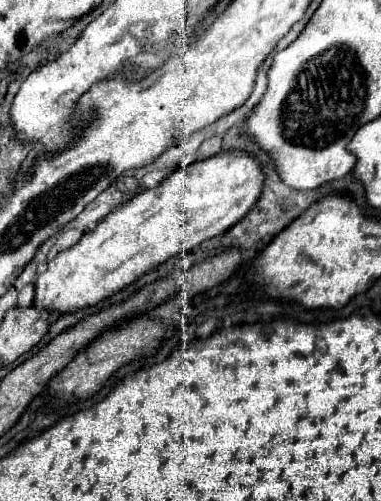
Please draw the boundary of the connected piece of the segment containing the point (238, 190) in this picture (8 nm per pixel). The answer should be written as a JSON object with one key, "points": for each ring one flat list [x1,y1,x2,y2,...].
{"points":[[243,151,219,153,209,159,197,161,189,167,173,171,159,187,135,195,125,207,109,213,103,221,99,221,99,225,93,231,87,231,79,239,79,243,75,243,65,251,59,251,53,259,49,259,45,271,39,273,35,279,33,307,67,315,97,305,99,301,123,291,127,285,137,281,147,271,157,269,173,255,191,251,203,241,215,235,223,235,229,227,241,221,247,215,247,211,253,207,257,197,261,195,263,179,265,177,261,173,259,161]]}

